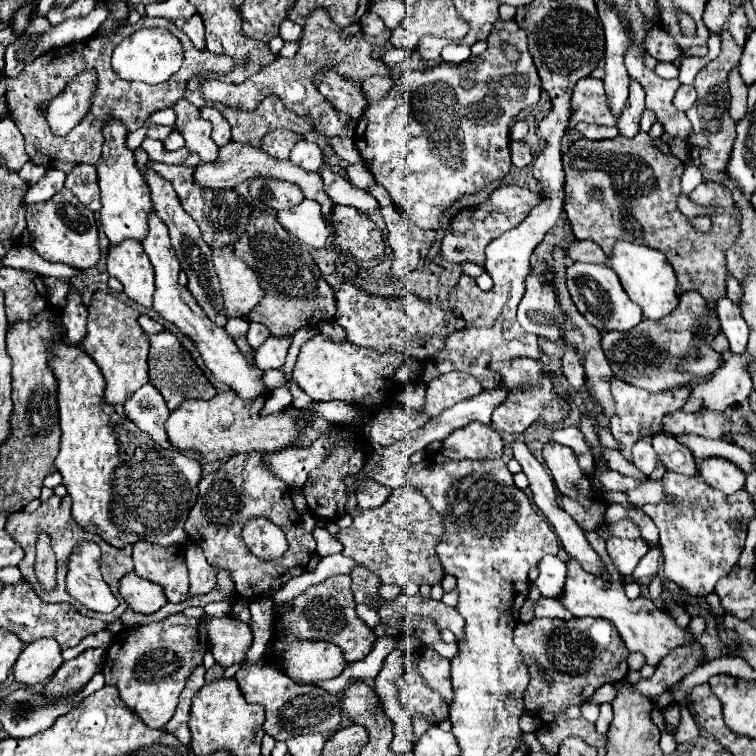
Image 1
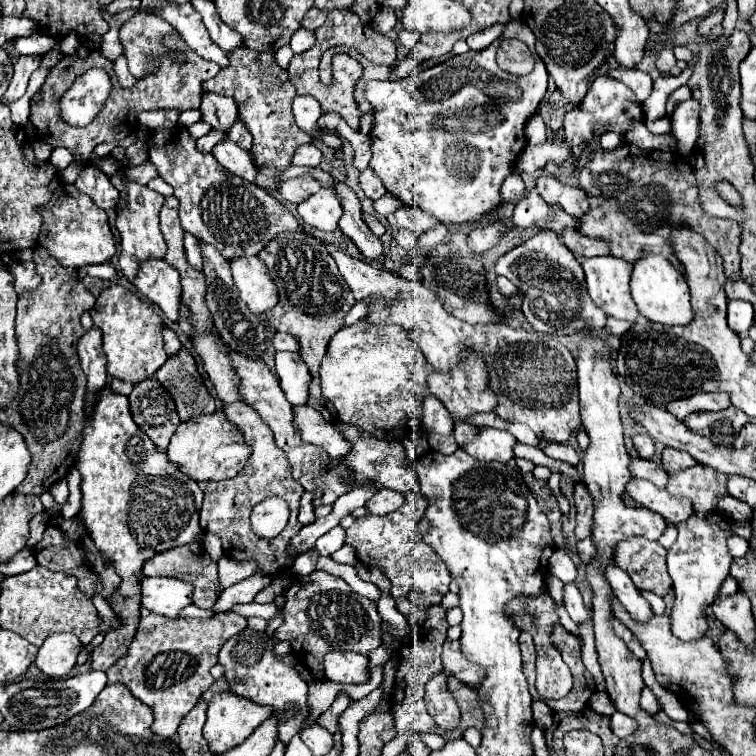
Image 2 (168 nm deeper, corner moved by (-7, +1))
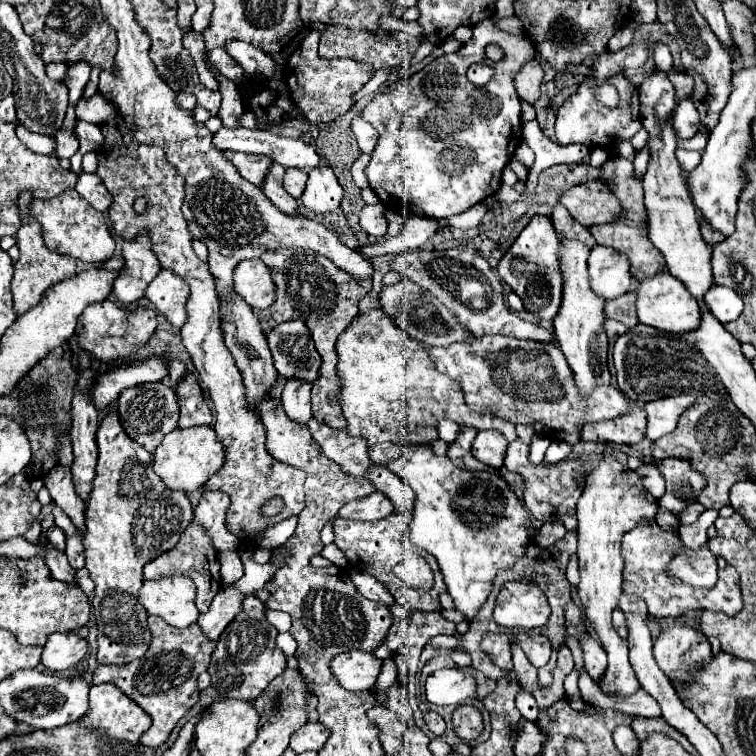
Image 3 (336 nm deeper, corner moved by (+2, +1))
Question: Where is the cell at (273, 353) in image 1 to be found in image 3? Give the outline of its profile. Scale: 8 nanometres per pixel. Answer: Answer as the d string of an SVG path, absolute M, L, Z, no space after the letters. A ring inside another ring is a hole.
M285 381L283 397L281 397L283 409L287 417L299 425L307 425L313 417L311 413L311 385L299 383L299 381Z

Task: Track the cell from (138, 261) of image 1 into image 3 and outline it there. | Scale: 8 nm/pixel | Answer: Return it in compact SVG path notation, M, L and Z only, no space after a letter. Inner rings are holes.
M161 269L159 275L147 287L147 299L167 317L171 325L185 325L185 303L189 299L189 285L177 273L173 273L171 269Z

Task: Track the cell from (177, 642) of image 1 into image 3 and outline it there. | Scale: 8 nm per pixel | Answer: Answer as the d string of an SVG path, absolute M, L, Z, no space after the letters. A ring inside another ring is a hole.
M151 615L147 623L153 635L149 653L143 659L135 659L133 663L121 665L121 667L119 665L99 665L93 673L93 683L95 685L99 683L117 685L127 697L131 697L141 709L145 709L151 715L153 725L141 737L141 743L145 747L155 749L169 739L177 721L199 701L197 677L209 667L209 659L215 649L215 643L209 643L209 639L205 639L197 623L193 623L187 629L175 629L167 625L163 619L151 617Z

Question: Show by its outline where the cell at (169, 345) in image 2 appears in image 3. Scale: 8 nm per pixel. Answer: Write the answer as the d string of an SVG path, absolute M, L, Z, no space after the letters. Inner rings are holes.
M173 359L171 361L171 375L169 375L169 385L171 387L177 387L177 383L183 379L187 375L187 367L185 367L185 363L181 363L181 361L177 361L177 359Z

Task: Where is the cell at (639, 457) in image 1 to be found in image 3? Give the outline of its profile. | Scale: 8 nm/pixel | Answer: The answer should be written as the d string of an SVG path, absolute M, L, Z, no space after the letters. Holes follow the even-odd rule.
M625 397L631 413L623 415L623 417L615 417L609 421L597 421L597 423L589 423L583 427L581 431L581 439L583 441L609 441L609 443L621 443L621 445L629 445L629 443L637 443L643 439L643 431L645 431L645 409L641 405L637 405L637 401Z

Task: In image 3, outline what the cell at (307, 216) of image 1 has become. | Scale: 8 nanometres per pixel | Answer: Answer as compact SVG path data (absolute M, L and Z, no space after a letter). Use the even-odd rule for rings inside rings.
M327 165L313 167L309 171L309 181L301 197L303 207L307 207L317 215L323 215L337 209L341 199L343 199L343 189L337 183L333 169Z

